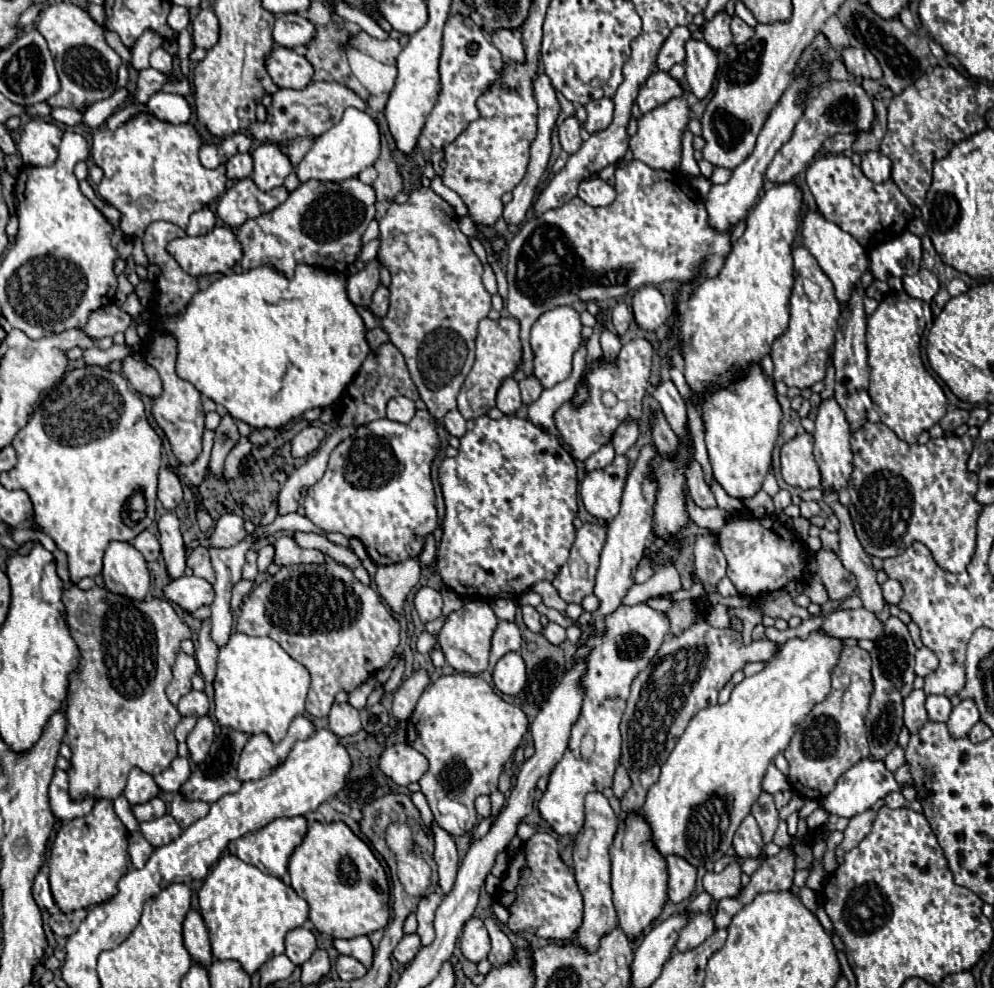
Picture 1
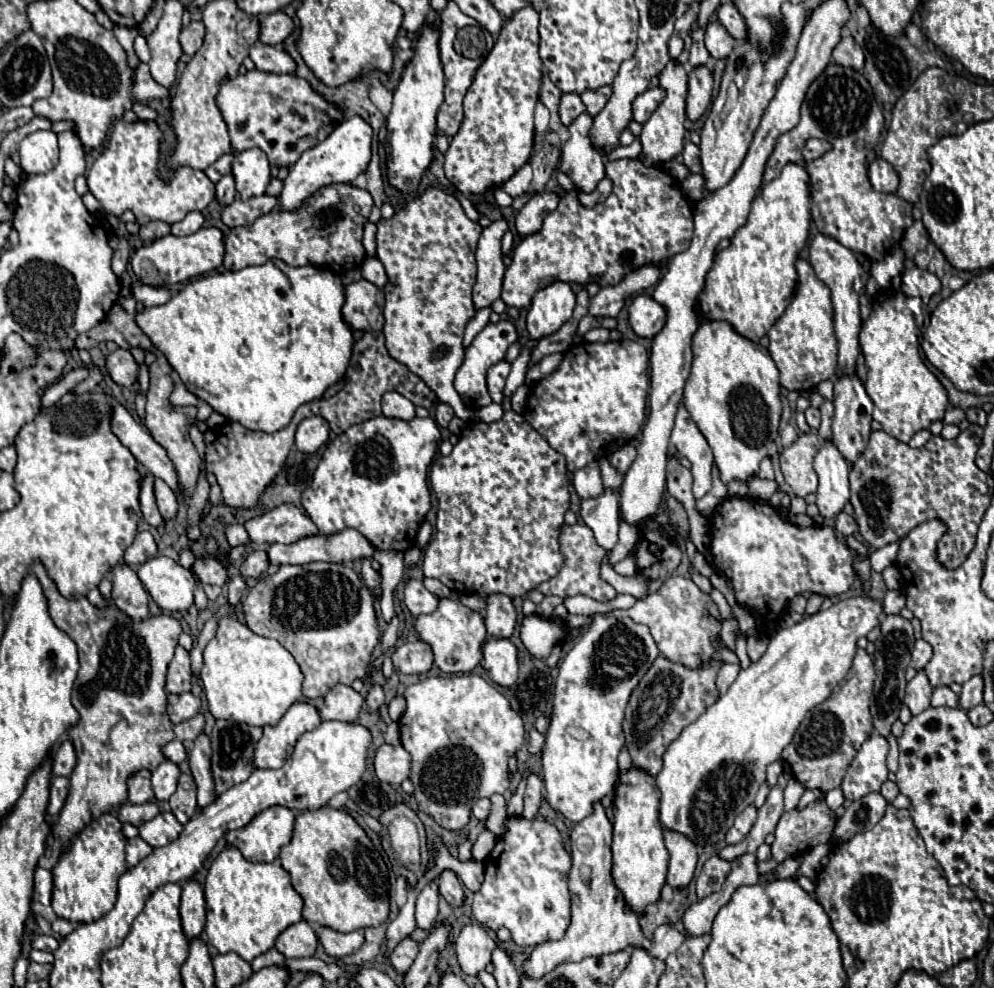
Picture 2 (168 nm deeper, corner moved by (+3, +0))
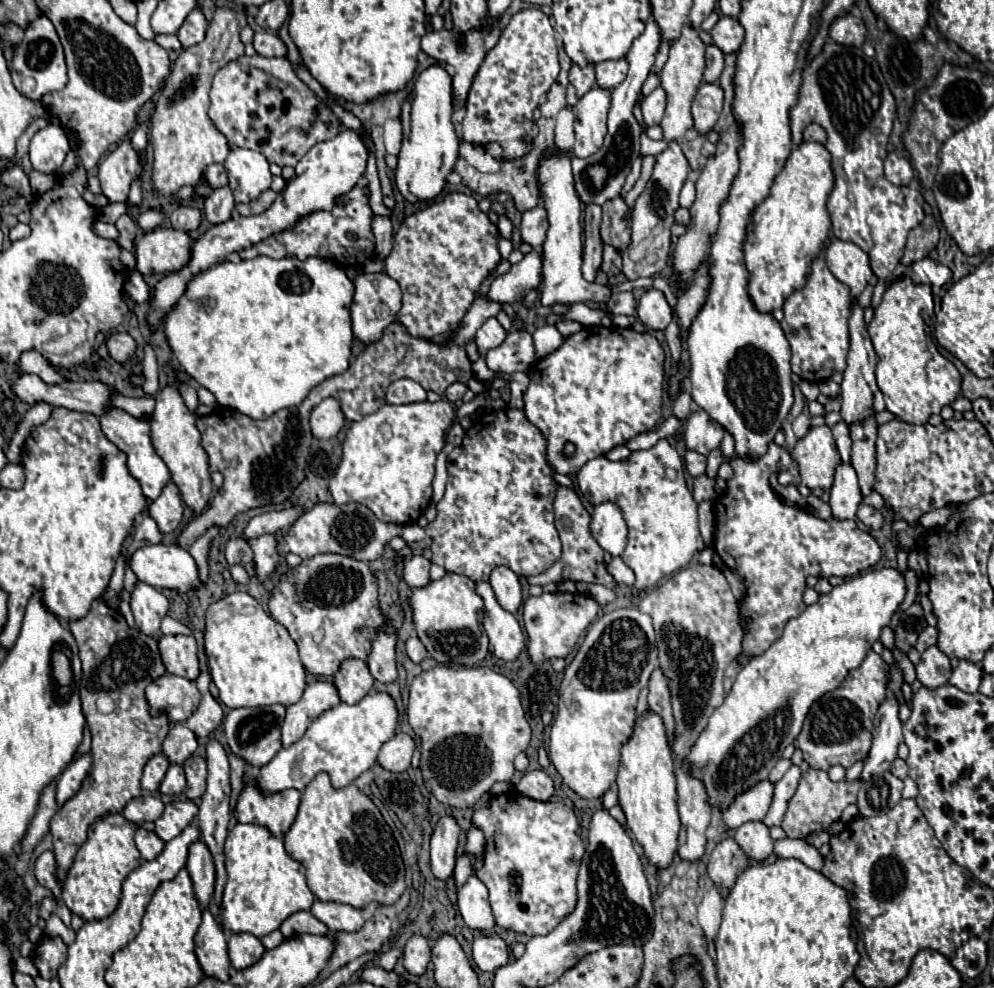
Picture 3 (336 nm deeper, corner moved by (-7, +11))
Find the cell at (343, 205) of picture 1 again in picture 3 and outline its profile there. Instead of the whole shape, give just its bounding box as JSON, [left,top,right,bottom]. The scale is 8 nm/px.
[240,187,374,267]

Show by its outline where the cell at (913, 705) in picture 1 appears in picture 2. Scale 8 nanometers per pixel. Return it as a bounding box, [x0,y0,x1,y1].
[904,672,932,716]

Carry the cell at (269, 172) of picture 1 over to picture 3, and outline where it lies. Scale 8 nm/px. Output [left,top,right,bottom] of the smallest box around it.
[224,147,270,203]

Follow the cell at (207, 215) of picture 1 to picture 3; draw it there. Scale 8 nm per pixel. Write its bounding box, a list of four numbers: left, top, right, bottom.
[170,207,202,231]

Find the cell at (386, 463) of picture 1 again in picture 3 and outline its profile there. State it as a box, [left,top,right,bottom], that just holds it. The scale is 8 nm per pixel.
[330,399,454,523]

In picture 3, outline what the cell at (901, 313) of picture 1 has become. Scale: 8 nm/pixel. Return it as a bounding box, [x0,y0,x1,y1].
[868,277,960,425]

